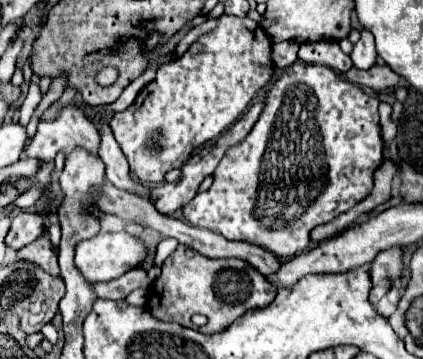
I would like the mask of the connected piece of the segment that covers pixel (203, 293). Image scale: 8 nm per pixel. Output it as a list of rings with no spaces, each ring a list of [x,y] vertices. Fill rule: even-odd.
[[[177,245],[177,249],[165,259],[163,273],[151,285],[149,311],[169,323],[179,323],[183,327],[197,329],[201,333],[221,333],[235,319],[239,319],[249,309],[259,309],[269,305],[277,295],[277,287],[267,281],[257,269],[253,269],[243,259],[211,259],[187,245]],[[203,313],[209,323],[197,327],[191,323],[191,315]]]

